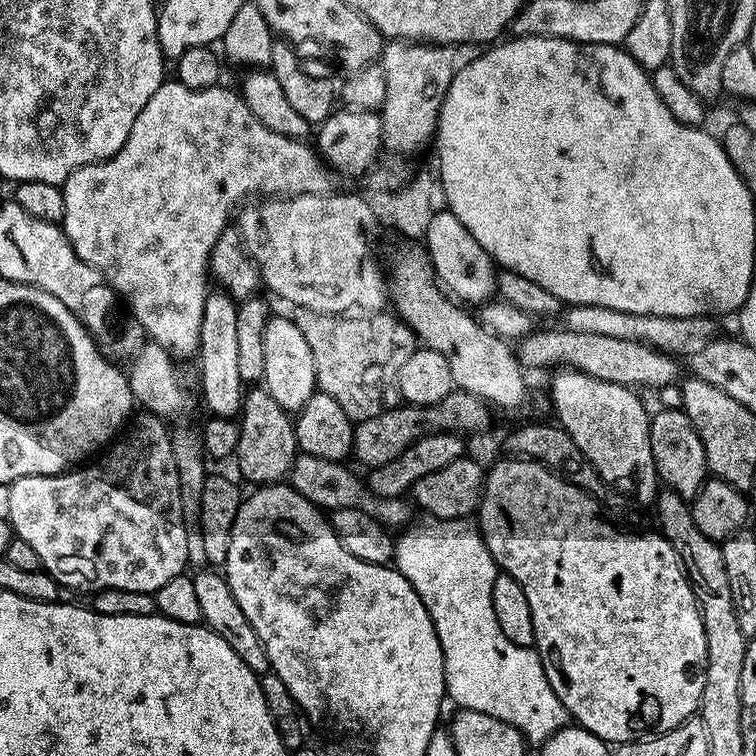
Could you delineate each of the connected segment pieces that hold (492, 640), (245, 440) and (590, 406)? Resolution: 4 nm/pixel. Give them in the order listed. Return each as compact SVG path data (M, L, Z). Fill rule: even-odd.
M428 518L425 521L425 524L409 523L395 537L394 567L404 575L406 582L410 582L410 586L414 586L418 598L422 598L434 622L434 630L442 646L444 691L447 699L451 703L453 700L457 709L478 710L482 714L490 714L490 718L510 722L510 726L517 728L529 745L543 744L560 728L569 727L570 717L566 706L562 706L558 694L554 694L535 647L523 648L522 645L515 644L504 633L504 628L496 617L496 604L492 601L492 591L496 588L498 569L479 527L468 518L462 520Z
M256 386L245 391L244 403L238 413L240 437L234 463L240 472L252 483L252 486L267 486L283 481L292 471L292 465L298 455L296 446L296 425L293 417L270 398L263 387Z
M563 367L553 371L552 376L552 408L556 411L555 419L561 428L574 438L574 446L586 454L586 458L598 470L605 485L640 504L651 505L658 495L658 477L656 463L650 442L650 412L644 409L637 393L630 388L623 388L614 382L602 382L602 378L590 378L590 374L582 374L573 368Z

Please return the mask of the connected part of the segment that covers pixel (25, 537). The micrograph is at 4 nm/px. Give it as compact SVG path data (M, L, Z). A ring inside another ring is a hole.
M141 411L139 415L103 453L101 460L93 459L88 462L93 464L85 463L57 476L18 478L8 485L10 514L7 521L12 525L15 539L27 542L37 552L41 569L48 571L58 583L65 584L65 589L87 594L104 588L155 594L170 578L181 575L189 567L170 428L153 412Z

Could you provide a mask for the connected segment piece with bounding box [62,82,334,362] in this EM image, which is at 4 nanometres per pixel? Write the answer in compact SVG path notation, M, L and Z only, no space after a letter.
M165 82L162 86L158 86L154 98L150 98L150 102L146 102L146 106L142 106L142 114L138 114L138 118L134 118L134 126L130 126L130 134L126 138L122 150L118 150L110 159L101 160L98 164L87 164L81 168L76 168L68 175L68 179L62 185L66 198L66 214L62 227L68 236L68 241L72 244L72 249L76 252L76 256L85 260L90 266L94 266L108 279L108 283L112 285L112 291L119 294L122 300L125 300L132 307L137 322L152 335L149 337L155 343L161 344L173 358L180 362L190 359L191 356L193 359L199 353L202 306L210 291L210 257L214 250L214 242L218 242L224 229L229 227L231 220L228 219L231 216L233 219L237 209L249 198L314 196L333 191L333 173L328 165L320 159L311 143L300 138L274 134L274 130L266 130L266 126L262 126L262 122L258 122L258 118L254 118L254 114L250 114L250 110L239 91L232 89L231 92L230 89L224 87L217 86L191 92L186 86L182 86L178 82Z

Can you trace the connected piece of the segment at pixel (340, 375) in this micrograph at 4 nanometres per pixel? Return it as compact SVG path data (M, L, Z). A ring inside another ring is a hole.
M298 307L290 312L290 318L298 330L302 330L310 346L310 354L314 354L317 389L330 394L353 422L374 418L401 403L396 375L418 347L416 336L404 321L395 314L387 316L386 313L376 310L371 314L327 316Z

